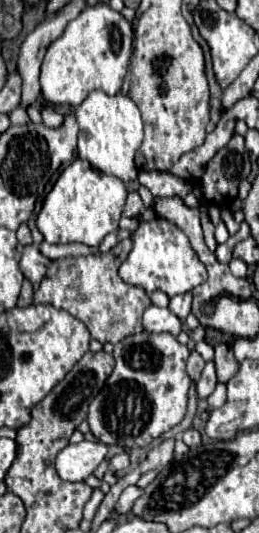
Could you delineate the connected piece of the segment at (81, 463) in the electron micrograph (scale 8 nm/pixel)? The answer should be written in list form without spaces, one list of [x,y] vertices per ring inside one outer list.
[[[84,439],[76,445],[66,445],[56,457],[56,471],[64,481],[84,481],[106,459],[108,447],[98,441]]]

